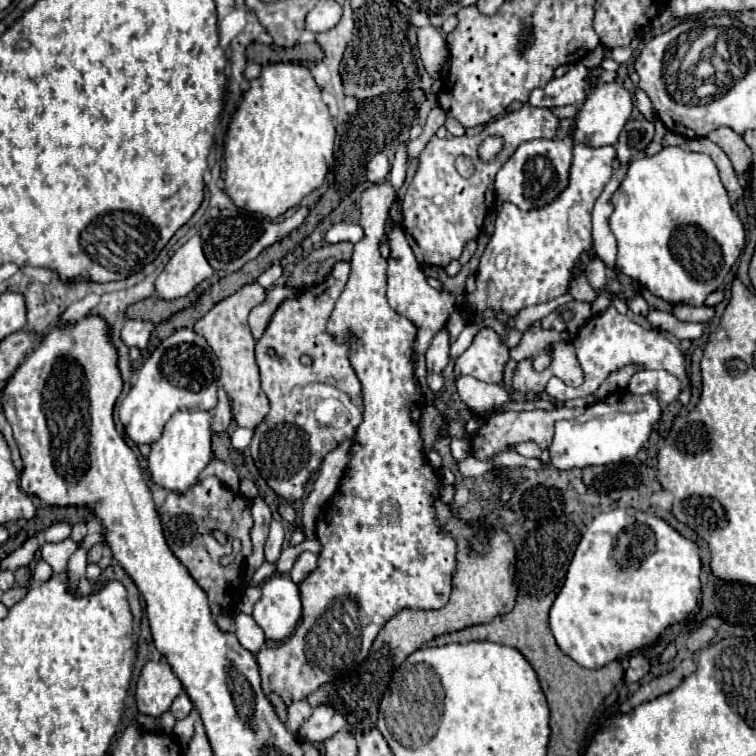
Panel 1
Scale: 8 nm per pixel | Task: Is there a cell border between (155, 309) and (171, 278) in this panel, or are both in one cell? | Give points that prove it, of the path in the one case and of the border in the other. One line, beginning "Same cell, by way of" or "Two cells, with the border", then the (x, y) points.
Two cells, with the border (155, 296), (159, 297), (159, 299), (175, 300), (178, 298), (186, 297), (194, 289)

